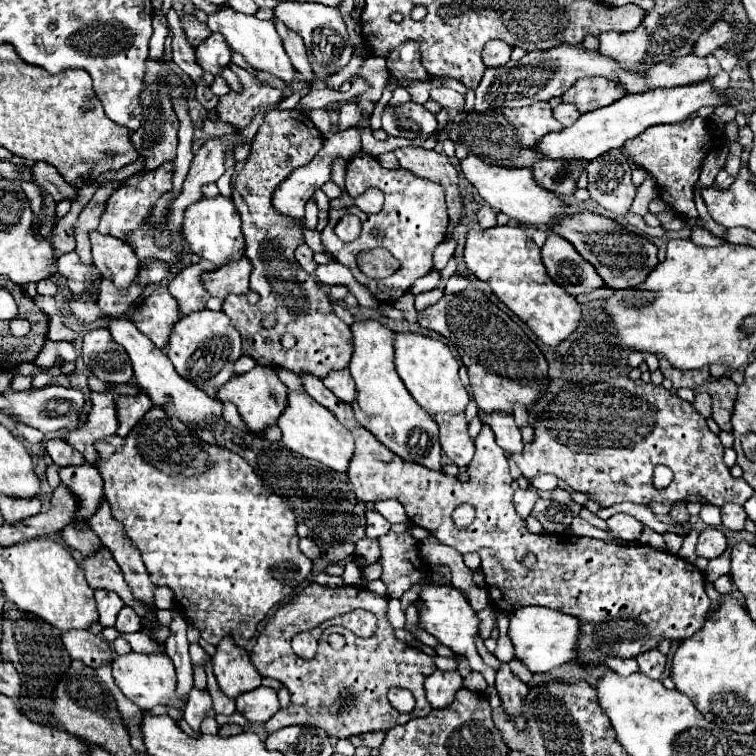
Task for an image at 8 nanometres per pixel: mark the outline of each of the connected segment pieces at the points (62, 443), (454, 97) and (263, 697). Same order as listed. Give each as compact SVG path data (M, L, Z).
M48 440L46 442L46 452L58 466L72 466L72 464L84 464L84 456L76 452L66 440Z
M434 88L430 92L430 98L450 110L464 110L464 104L466 104L466 96L452 88Z
M260 686L252 692L236 696L236 710L250 722L266 722L280 710L276 690Z

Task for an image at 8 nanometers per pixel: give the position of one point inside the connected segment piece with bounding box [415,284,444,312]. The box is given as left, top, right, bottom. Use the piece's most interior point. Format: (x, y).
(423, 300)

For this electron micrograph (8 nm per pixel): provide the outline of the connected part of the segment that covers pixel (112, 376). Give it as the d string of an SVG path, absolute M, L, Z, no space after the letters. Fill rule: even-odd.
M108 328L90 330L84 336L82 360L86 368L102 382L118 384L130 382L134 378L128 354L124 352L124 348L120 348L120 344L116 344L116 340L112 340Z

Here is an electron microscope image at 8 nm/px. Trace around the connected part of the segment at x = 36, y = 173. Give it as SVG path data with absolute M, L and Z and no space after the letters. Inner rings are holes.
M36 162L30 166L30 170L32 170L32 182L38 188L52 194L54 202L60 202L62 198L70 198L70 200L76 198L76 190L68 182L64 182L62 176L56 172L56 168L52 168L50 164Z

